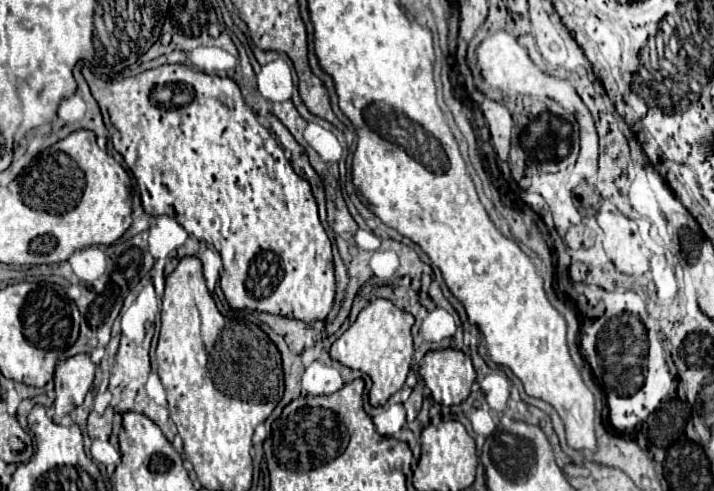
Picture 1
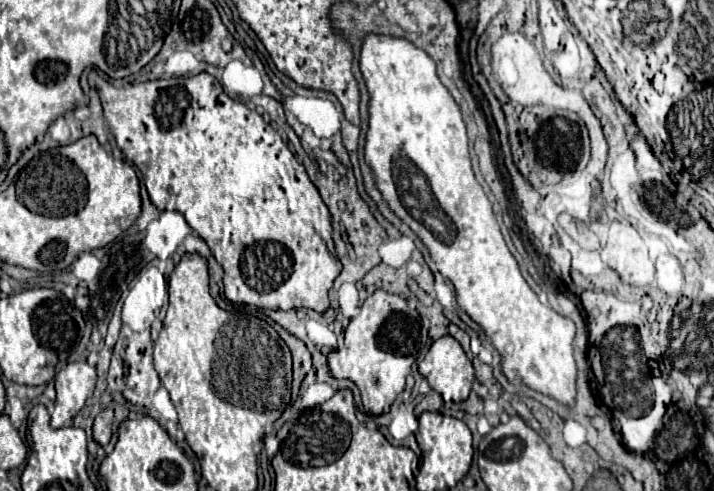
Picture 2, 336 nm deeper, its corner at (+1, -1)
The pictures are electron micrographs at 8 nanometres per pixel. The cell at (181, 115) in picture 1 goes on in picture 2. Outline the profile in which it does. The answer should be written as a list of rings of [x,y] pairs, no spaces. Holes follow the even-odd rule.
[[[91,71],[88,82],[102,98],[104,116],[118,148],[124,158],[140,170],[152,204],[158,210],[180,212],[190,228],[206,240],[224,270],[224,294],[232,304],[252,304],[270,310],[328,310],[328,290],[340,274],[340,260],[332,242],[330,212],[304,166],[256,110],[232,100],[208,72],[116,88],[96,71]]]

